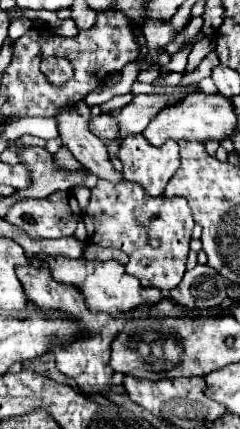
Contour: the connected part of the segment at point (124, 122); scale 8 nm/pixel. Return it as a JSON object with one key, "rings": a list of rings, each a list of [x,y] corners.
{"rings":[[[139,94],[133,96],[133,100],[119,108],[119,110],[111,110],[107,114],[113,114],[113,118],[117,118],[117,126],[121,126],[121,138],[117,138],[117,142],[105,142],[107,150],[109,150],[109,158],[117,156],[117,150],[121,146],[121,142],[125,140],[125,136],[129,134],[137,134],[143,132],[145,126],[149,124],[149,120],[167,104],[175,104],[179,100],[179,96],[149,96],[149,94]]]}

